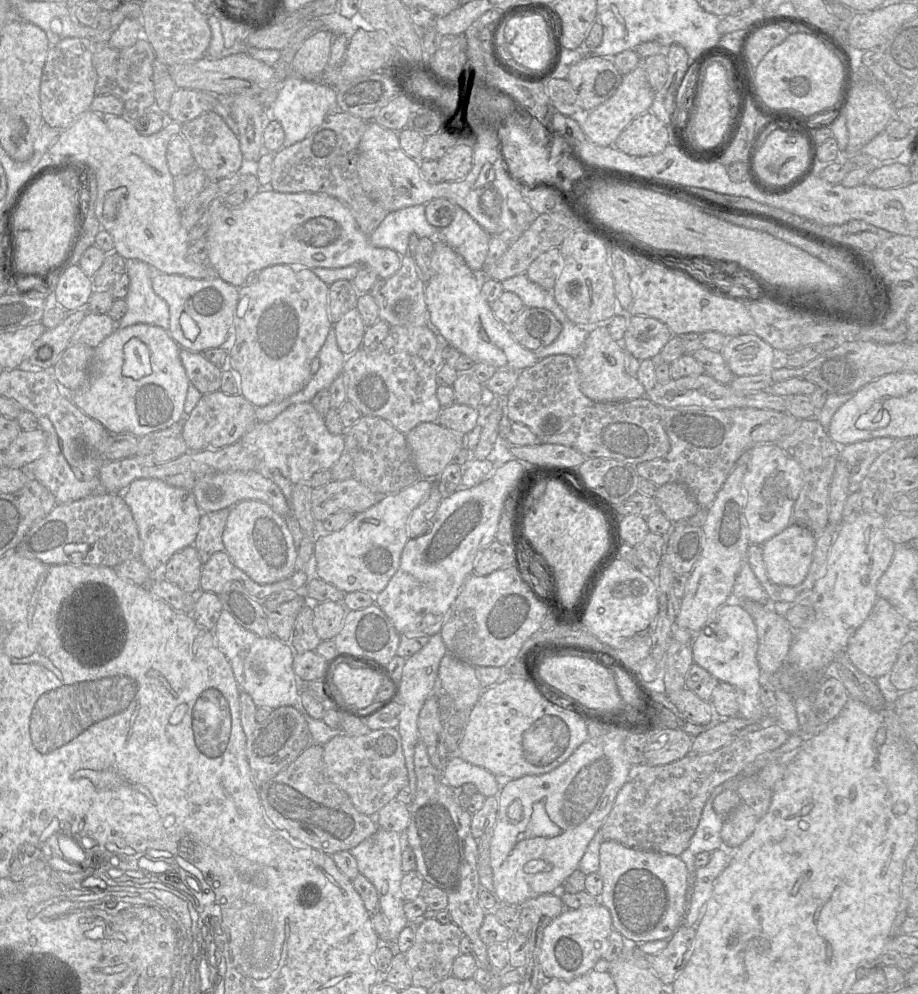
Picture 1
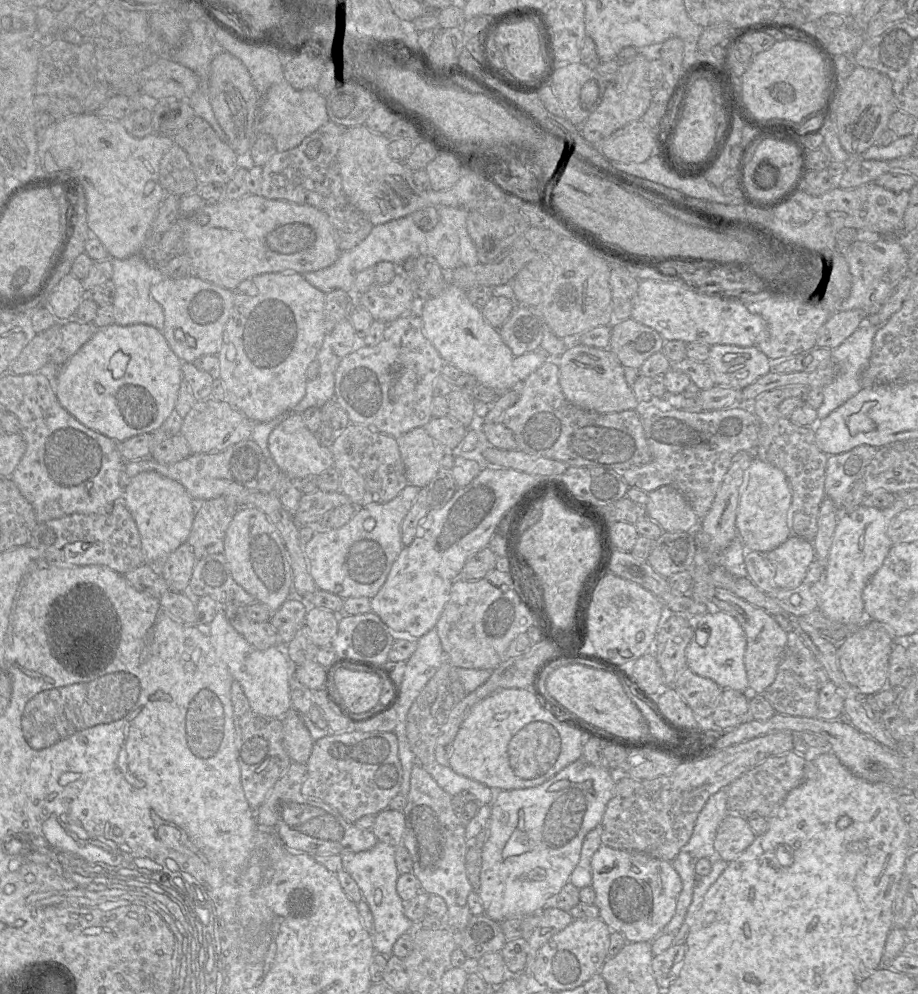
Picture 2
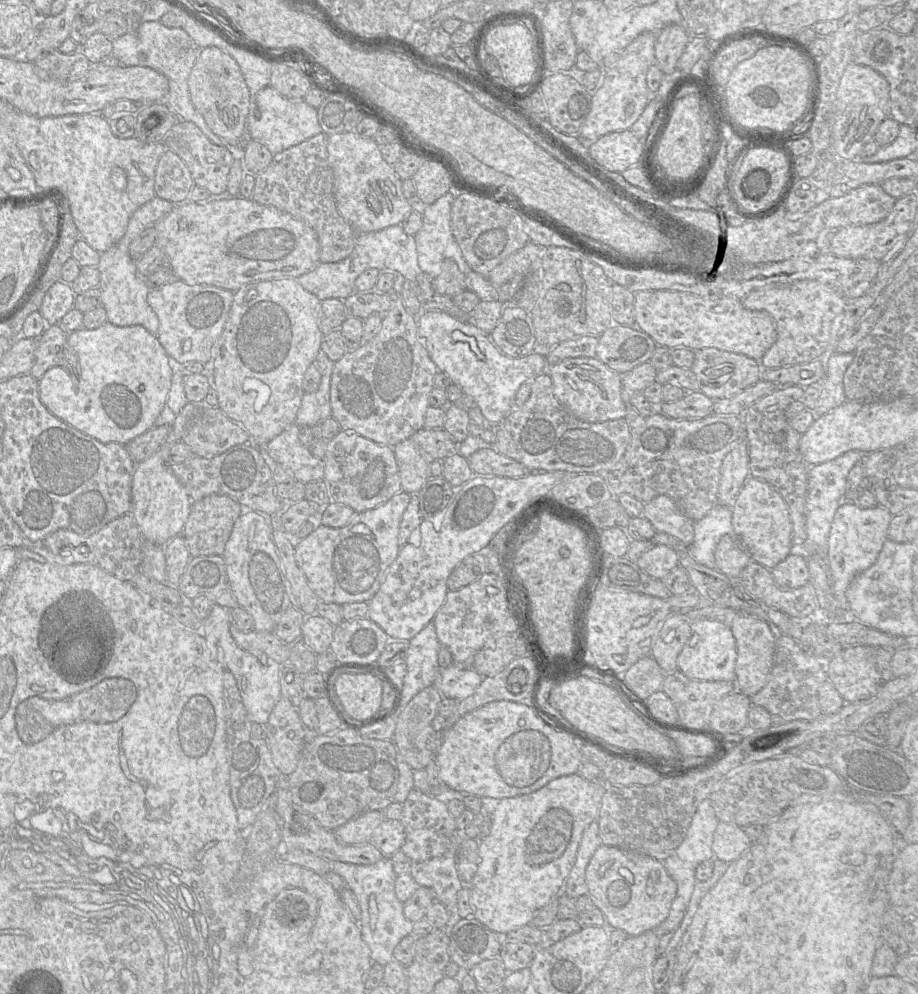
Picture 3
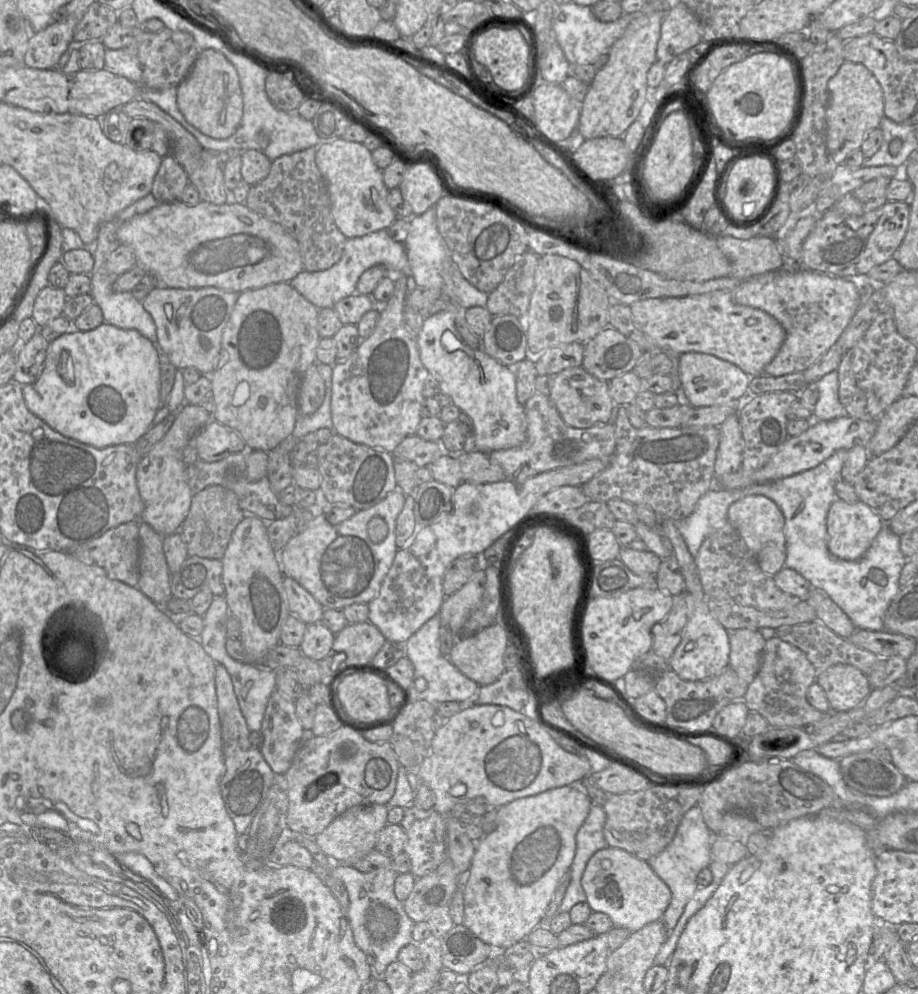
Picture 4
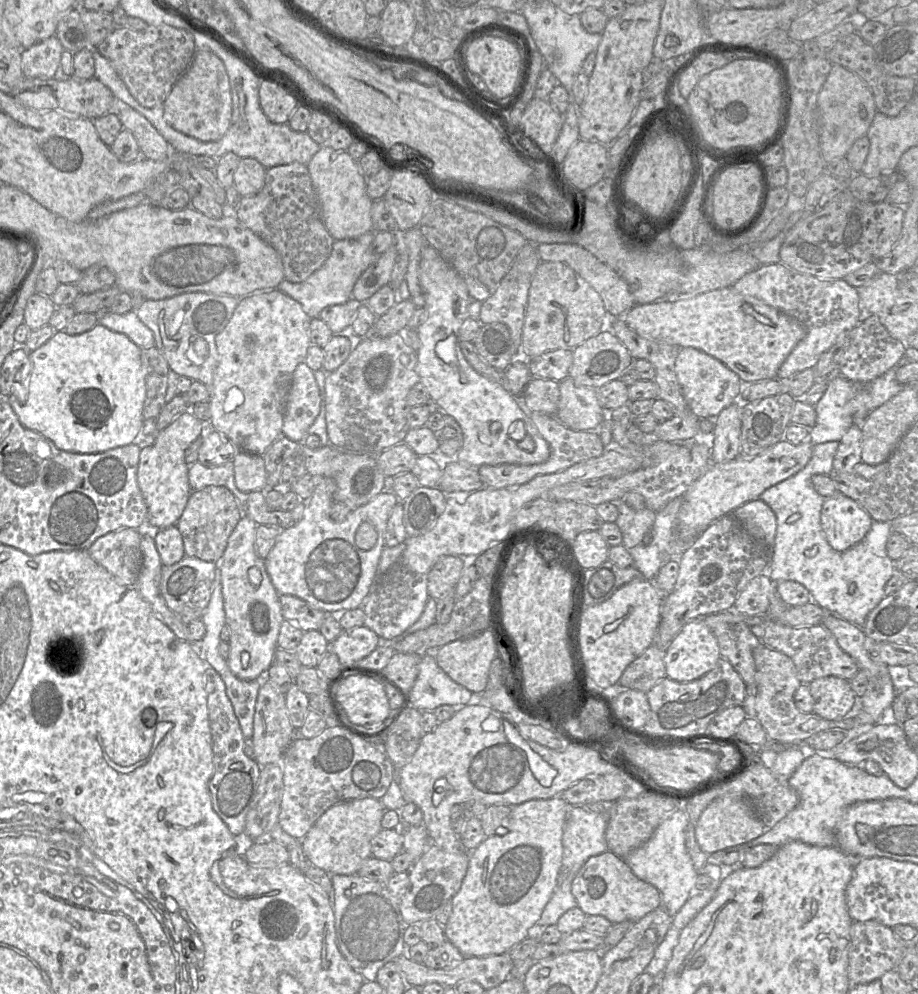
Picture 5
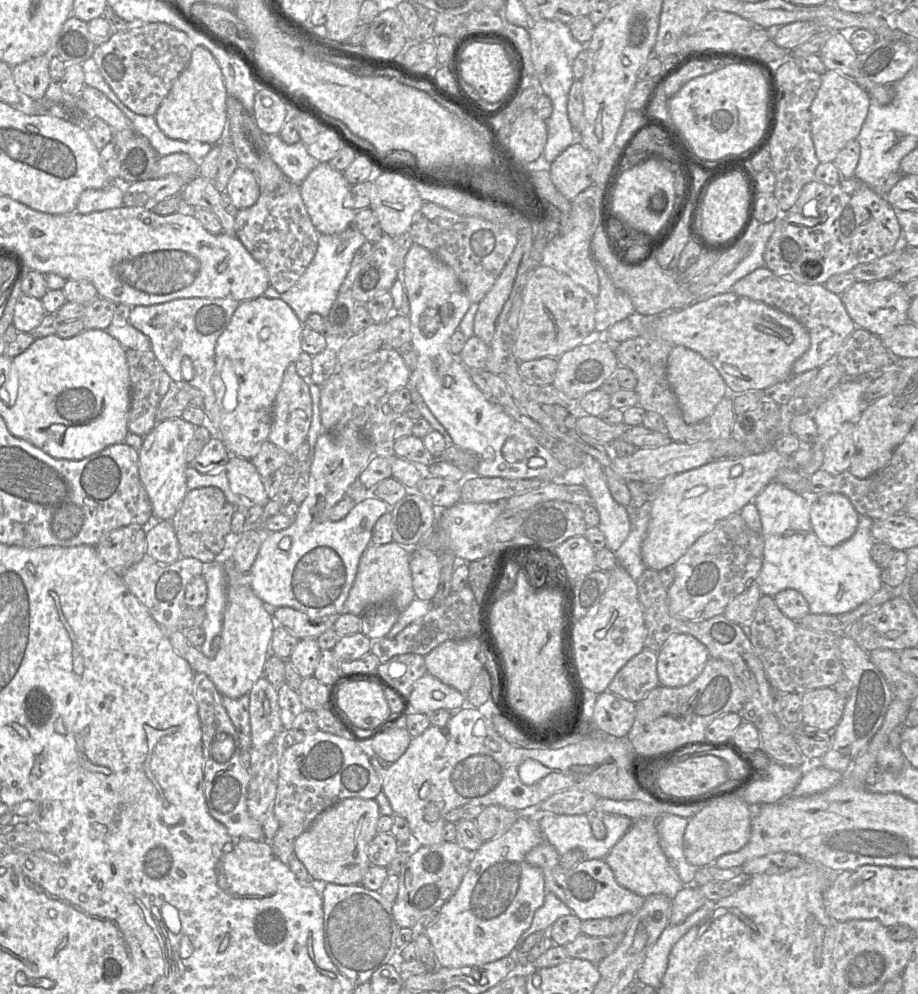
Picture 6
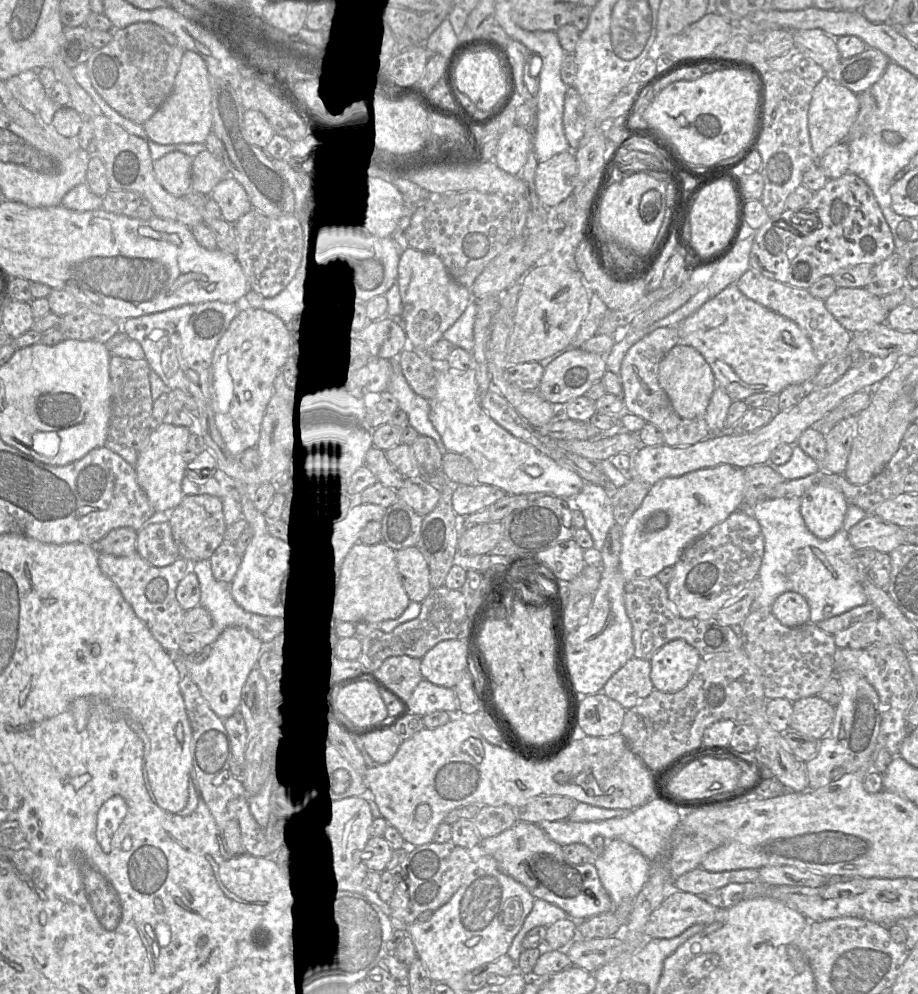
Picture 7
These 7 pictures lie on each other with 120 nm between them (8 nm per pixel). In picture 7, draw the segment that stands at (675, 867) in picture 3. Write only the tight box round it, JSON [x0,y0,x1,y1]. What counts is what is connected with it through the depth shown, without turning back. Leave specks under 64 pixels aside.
[594,839,651,913]

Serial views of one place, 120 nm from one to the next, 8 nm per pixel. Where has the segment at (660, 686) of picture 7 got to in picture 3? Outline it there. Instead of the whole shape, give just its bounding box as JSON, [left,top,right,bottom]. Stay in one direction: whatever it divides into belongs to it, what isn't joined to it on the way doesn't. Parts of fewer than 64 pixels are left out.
[642,495,736,681]

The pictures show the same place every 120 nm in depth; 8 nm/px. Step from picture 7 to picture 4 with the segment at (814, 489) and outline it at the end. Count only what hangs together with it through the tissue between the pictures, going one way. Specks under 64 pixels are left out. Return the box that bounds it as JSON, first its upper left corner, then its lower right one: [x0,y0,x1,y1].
[827,499,884,560]

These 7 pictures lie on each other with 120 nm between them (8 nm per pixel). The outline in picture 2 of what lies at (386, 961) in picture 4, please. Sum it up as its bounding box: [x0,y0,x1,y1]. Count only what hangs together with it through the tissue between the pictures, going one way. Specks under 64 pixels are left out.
[342,841,416,957]

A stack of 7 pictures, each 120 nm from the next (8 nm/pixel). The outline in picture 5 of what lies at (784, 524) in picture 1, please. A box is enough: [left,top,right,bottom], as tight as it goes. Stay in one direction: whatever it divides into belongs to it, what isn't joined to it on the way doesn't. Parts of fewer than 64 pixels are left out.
[733,500,777,554]

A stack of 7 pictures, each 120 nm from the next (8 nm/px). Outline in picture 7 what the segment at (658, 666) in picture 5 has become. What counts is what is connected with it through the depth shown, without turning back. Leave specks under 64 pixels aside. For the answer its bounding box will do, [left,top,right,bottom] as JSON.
[603,658,654,709]

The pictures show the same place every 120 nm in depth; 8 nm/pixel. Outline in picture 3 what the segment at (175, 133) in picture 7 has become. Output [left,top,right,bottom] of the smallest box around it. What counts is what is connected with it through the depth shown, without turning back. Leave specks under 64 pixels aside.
[188,47,250,144]

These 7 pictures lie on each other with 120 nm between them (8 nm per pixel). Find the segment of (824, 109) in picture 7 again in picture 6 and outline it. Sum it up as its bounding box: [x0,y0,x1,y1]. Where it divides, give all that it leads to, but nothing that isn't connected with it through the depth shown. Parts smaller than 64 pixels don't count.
[810,69,871,162]

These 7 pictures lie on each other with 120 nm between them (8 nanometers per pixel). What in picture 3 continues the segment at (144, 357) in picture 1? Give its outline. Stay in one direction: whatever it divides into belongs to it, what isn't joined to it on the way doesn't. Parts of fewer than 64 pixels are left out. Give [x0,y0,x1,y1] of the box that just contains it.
[39,322,174,445]

